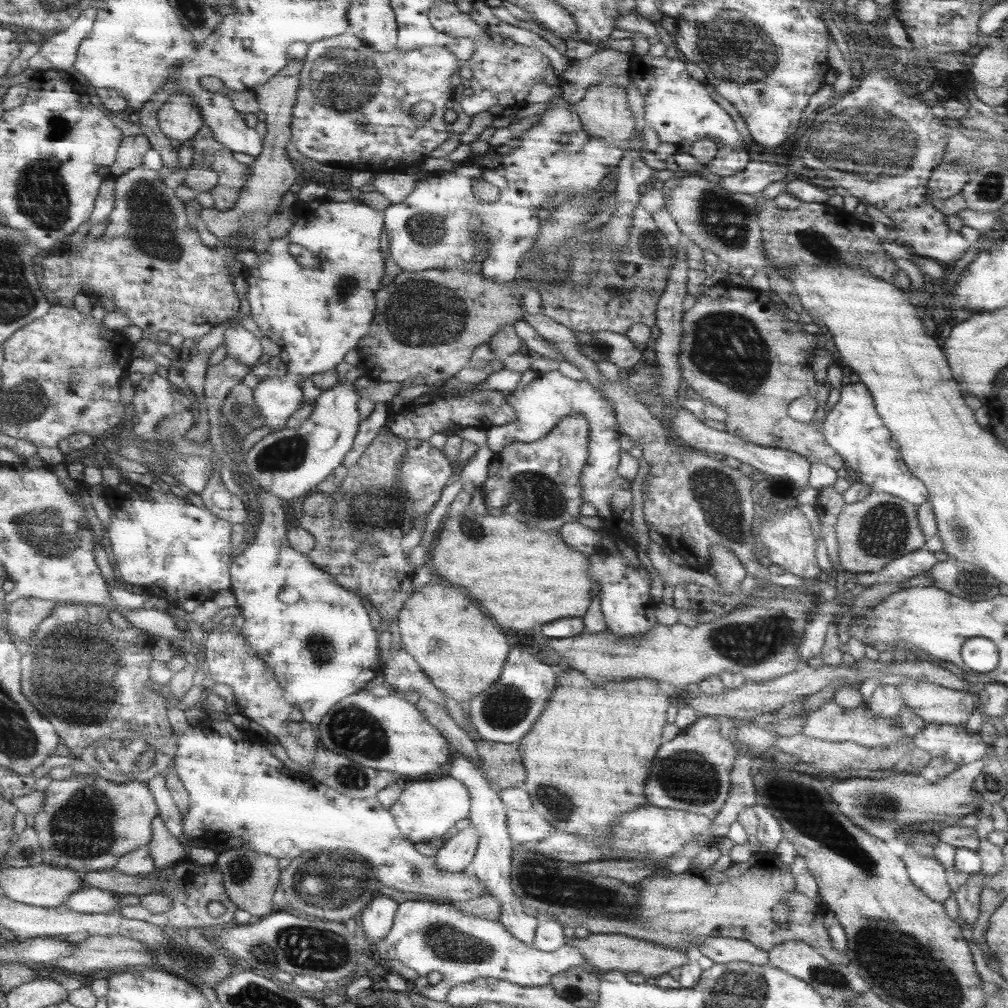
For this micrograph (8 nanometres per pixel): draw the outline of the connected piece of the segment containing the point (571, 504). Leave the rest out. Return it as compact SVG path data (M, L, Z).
M569 414L561 420L557 428L545 440L537 440L535 444L509 444L503 452L497 452L491 464L491 476L483 484L483 490L487 492L487 512L493 516L517 516L521 522L537 528L549 528L549 530L561 530L569 522L577 522L581 518L581 506L585 500L585 486L581 480L585 480L585 468L589 468L589 456L591 456L591 428L589 418L581 414Z

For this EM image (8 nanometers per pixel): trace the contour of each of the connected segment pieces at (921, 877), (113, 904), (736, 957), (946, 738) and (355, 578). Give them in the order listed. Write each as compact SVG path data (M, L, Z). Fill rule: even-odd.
M905 848L901 852L901 860L907 870L909 882L933 904L943 904L949 898L949 888L945 884L943 866L929 856L921 856L915 848Z
M81 888L77 894L69 896L63 906L79 914L105 914L117 908L117 896L97 888Z
M729 938L707 940L707 944L701 944L701 954L715 964L745 962L751 966L769 966L767 952L757 950L749 942L741 940L729 940Z
M925 724L925 728L911 738L911 742L925 750L935 760L947 760L957 768L979 760L987 754L989 746L979 732L969 732L963 724Z
M381 430L363 458L349 468L349 476L339 492L317 492L299 502L299 526L317 540L309 556L317 566L329 570L347 590L363 594L379 610L385 634L389 622L395 618L399 620L405 602L415 592L417 570L409 560L409 552L403 550L403 538L411 532L413 520L419 516L417 504L409 498L401 482L401 468L405 468L407 454L409 440L399 438L391 430ZM369 546L377 546L379 558L365 564L359 552Z

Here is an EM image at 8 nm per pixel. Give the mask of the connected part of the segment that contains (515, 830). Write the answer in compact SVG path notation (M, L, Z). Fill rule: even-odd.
M535 808L525 812L509 810L509 834L515 844L541 842L541 840L547 840L553 832L555 832L555 826Z

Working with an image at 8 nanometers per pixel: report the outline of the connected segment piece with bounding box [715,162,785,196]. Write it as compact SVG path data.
M747 164L745 170L733 174L733 176L721 176L719 182L725 192L733 194L747 194L747 196L757 196L763 192L763 188L775 180L783 180L785 172L777 168L775 164Z

